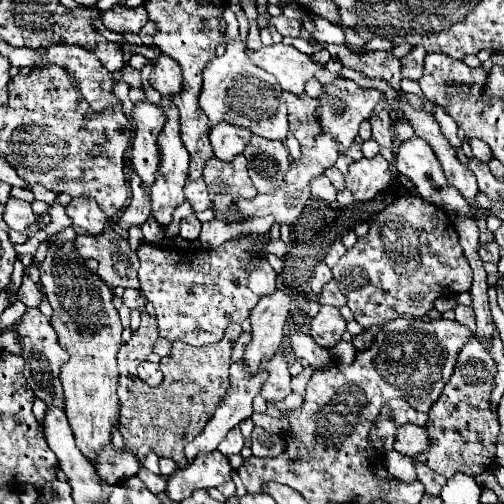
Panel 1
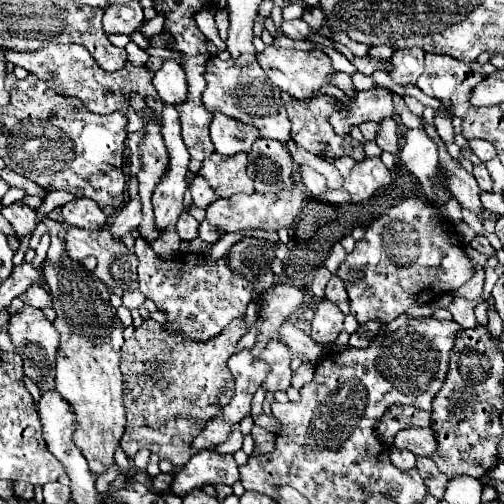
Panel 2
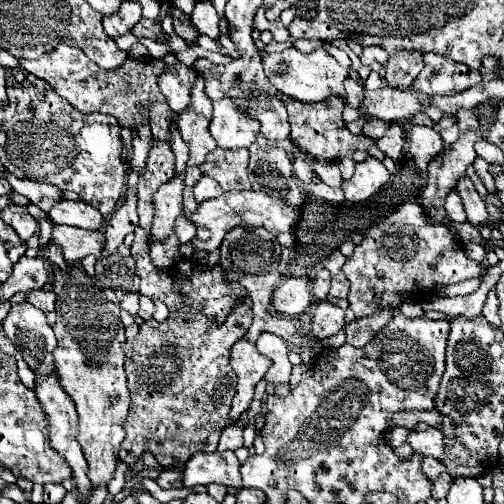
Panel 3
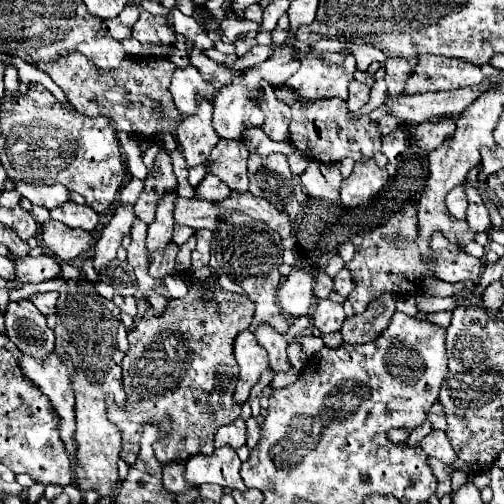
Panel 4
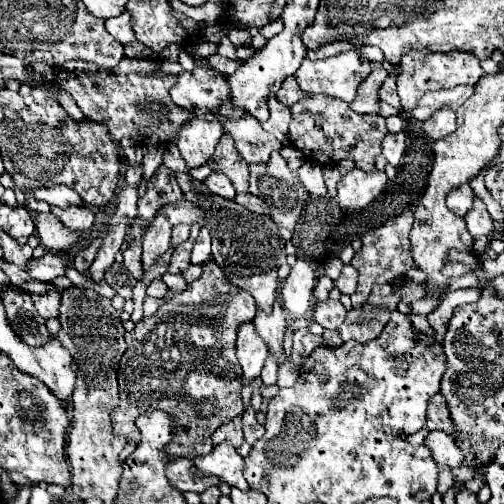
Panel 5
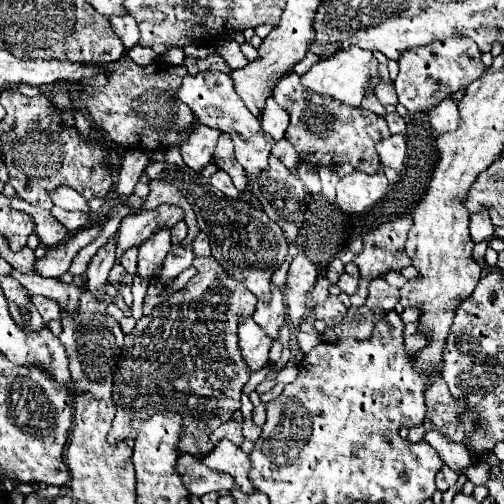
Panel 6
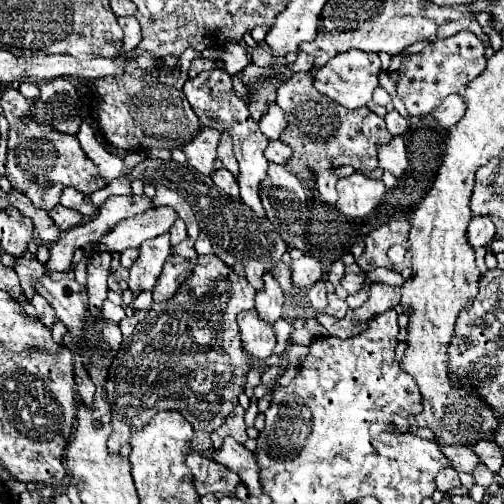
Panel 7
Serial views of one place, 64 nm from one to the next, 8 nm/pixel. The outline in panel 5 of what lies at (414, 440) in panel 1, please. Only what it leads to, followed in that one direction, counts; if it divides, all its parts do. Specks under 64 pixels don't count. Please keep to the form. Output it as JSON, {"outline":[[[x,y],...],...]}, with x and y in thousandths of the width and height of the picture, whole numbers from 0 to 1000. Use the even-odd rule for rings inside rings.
{"outline":[[[853,855],[841,881],[851,887],[859,909],[869,921],[881,921],[881,925],[901,929],[901,925],[913,925],[917,913],[921,913],[921,901],[905,885],[901,869],[879,855]]]}

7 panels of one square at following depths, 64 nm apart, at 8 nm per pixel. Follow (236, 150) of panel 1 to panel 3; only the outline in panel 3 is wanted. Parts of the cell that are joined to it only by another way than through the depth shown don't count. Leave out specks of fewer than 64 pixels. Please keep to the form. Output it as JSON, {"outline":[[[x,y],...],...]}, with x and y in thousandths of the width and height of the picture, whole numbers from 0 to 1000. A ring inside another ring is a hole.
{"outline":[[[456,194],[425,202],[425,234],[417,242],[417,266],[444,298],[496,294],[508,282],[516,246],[480,226]]]}

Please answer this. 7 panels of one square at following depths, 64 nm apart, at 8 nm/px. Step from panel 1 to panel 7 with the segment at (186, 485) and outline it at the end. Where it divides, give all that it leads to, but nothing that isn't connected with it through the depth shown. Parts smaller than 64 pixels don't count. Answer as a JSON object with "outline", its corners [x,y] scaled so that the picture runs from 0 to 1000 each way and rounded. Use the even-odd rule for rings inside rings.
{"outline":[[[448,869],[433,893],[425,893],[421,913],[448,925],[452,933],[468,937],[476,952],[488,960],[500,984],[520,980],[520,960],[512,948],[512,921],[508,905],[500,905],[496,893],[488,893],[480,881],[472,881],[460,869]]]}

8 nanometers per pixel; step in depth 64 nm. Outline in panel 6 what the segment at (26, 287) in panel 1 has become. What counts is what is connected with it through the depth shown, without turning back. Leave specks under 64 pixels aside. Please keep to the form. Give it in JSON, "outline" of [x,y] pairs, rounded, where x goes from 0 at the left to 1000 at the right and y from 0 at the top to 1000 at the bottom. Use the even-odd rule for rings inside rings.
{"outline":[[[63,587],[63,599],[79,627],[87,631],[87,639],[119,635],[119,611],[111,611],[111,595],[95,595],[91,587]]]}

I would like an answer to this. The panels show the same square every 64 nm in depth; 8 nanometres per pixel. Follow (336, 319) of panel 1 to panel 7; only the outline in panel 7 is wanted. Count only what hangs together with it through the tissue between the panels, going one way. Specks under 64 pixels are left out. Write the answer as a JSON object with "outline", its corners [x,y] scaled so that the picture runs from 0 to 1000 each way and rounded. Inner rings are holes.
{"outline":[[[651,583],[651,607],[643,611],[647,623],[655,623],[655,627],[663,627],[663,631],[683,631],[687,615],[690,615],[687,599],[679,599],[667,583]]]}

